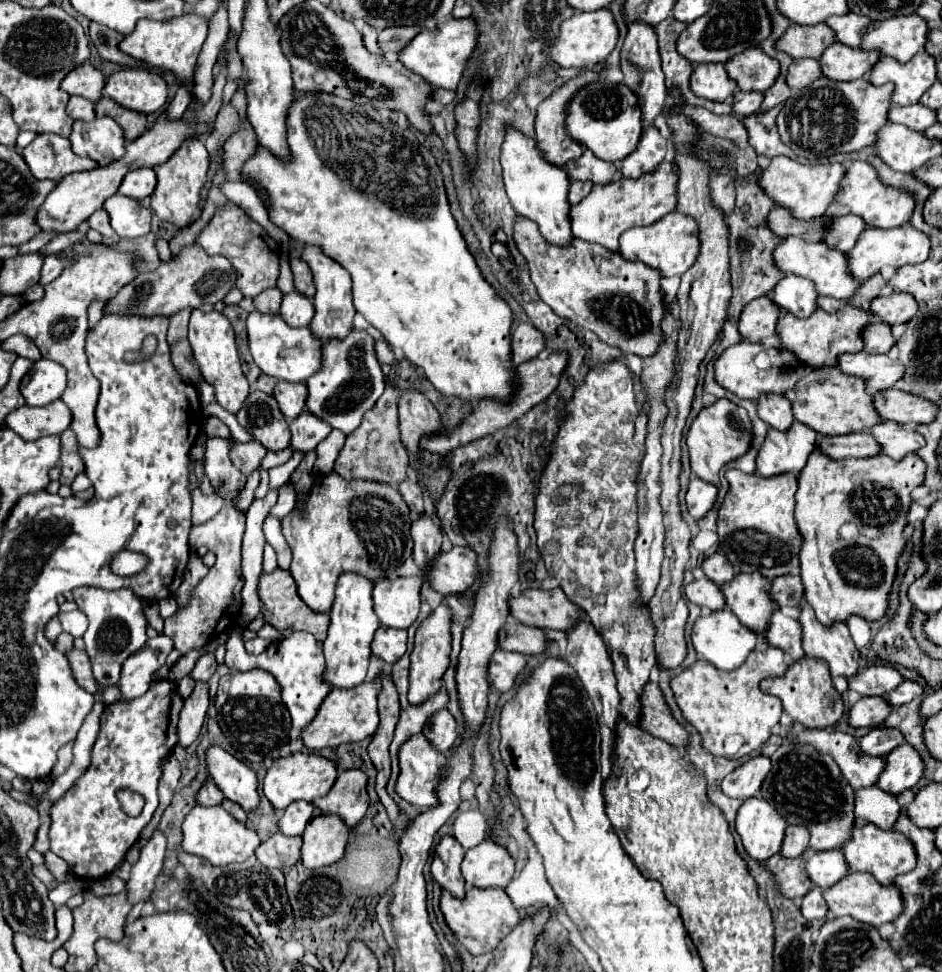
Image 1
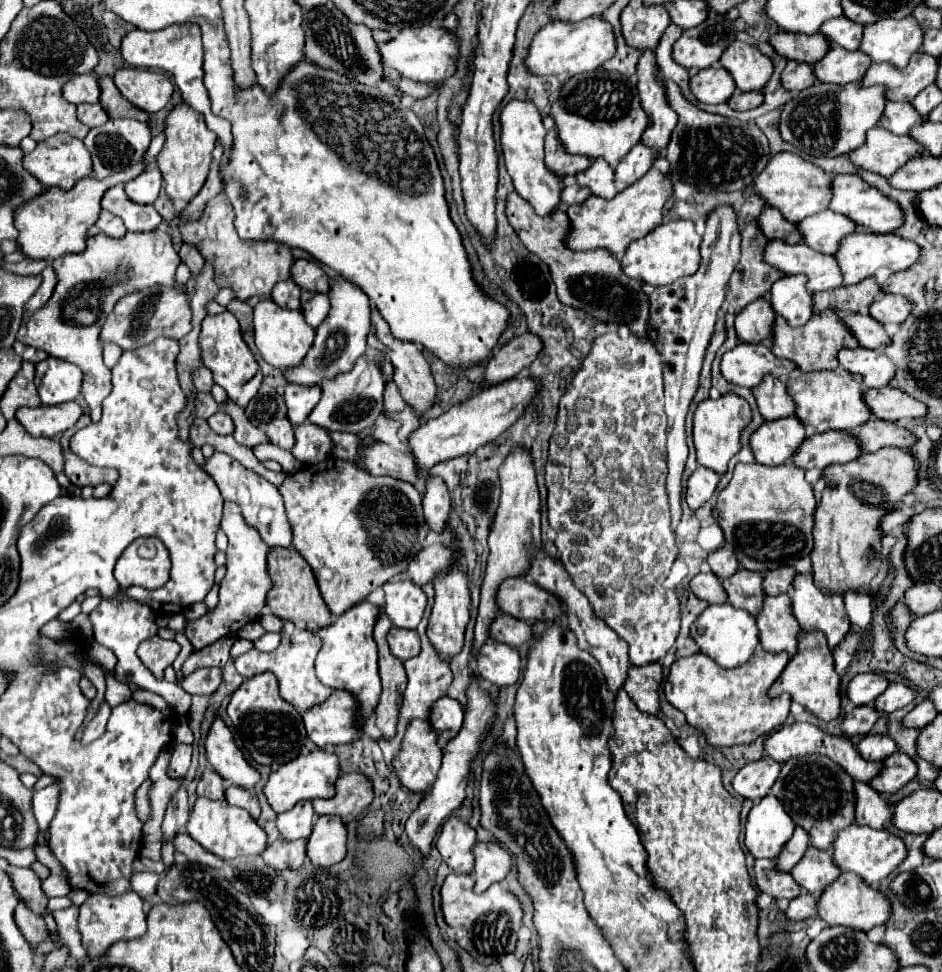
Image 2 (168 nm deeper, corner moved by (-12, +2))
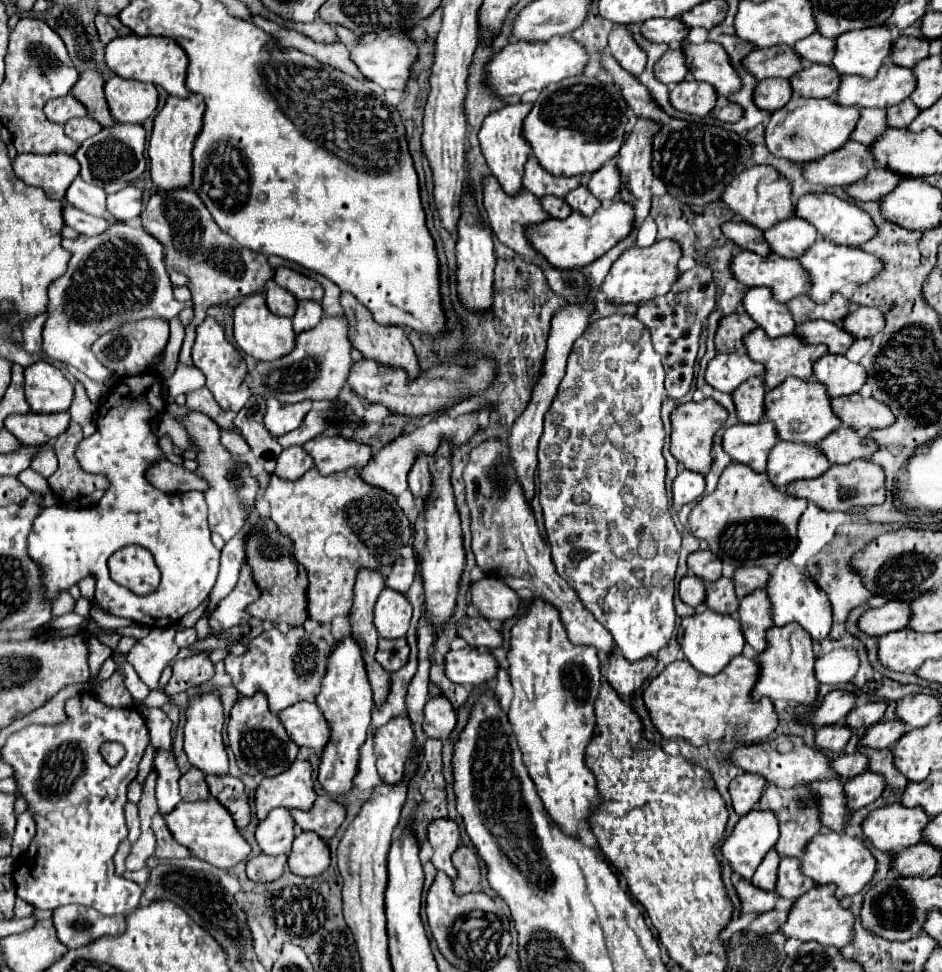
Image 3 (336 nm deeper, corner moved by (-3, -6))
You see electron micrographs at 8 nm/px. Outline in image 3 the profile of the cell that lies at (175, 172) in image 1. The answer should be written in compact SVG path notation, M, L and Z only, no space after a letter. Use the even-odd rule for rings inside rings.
M191 93L187 99L179 97L167 97L165 107L157 113L153 133L149 139L149 161L151 161L151 179L153 183L163 189L179 189L179 187L189 187L191 185L191 167L193 167L193 141L203 125L203 97Z

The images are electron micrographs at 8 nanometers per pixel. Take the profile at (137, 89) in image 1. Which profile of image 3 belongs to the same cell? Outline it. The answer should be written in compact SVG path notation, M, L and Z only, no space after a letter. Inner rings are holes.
M111 75L105 81L105 99L117 123L143 123L157 109L157 89L151 83Z

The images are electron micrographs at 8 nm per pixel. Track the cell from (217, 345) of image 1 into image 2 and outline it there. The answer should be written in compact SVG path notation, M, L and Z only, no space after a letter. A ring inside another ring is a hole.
M224 311L220 315L206 315L206 319L202 321L202 331L200 331L200 349L202 349L204 365L214 375L214 383L218 383L222 389L226 389L228 397L234 403L238 403L240 407L246 407L248 401L252 399L252 395L256 393L256 389L250 389L248 393L244 393L244 385L258 373L258 363L242 339L240 325L238 325L238 319L234 317L234 313Z

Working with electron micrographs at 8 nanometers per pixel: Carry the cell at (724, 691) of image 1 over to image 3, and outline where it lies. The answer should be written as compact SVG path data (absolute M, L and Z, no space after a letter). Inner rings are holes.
M745 655L731 659L731 663L715 677L707 677L695 671L691 663L687 663L687 659L681 659L667 665L665 671L649 683L649 687L643 691L643 701L653 725L665 739L679 737L679 739L689 741L695 747L701 747L709 741L757 743L757 741L767 739L778 726L778 717L770 699L762 698L757 703L751 701L751 687L757 683L757 677L759 677L759 665L753 659L747 659Z

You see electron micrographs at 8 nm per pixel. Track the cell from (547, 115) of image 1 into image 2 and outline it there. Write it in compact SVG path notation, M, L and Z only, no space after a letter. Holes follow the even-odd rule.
M552 127L546 135L546 167L558 175L576 175L590 167L592 159L584 159L584 155L568 155L560 141L556 139L556 127Z

